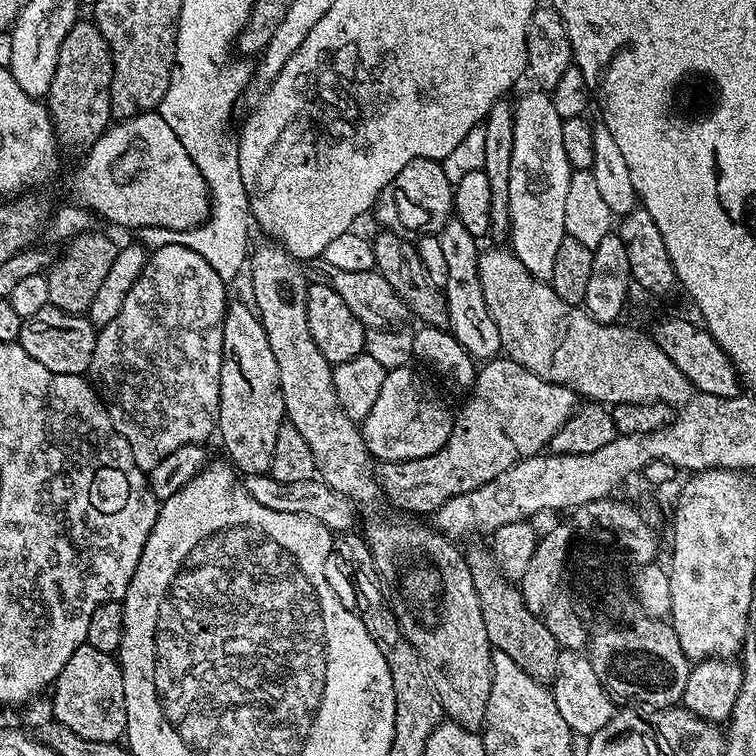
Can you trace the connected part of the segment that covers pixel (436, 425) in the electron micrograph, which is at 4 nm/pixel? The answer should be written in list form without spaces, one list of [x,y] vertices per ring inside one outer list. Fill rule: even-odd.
[[[402,366],[385,373],[378,399],[361,423],[364,444],[375,459],[392,463],[428,457],[440,450],[452,433],[451,410],[449,412],[439,394],[412,369]]]

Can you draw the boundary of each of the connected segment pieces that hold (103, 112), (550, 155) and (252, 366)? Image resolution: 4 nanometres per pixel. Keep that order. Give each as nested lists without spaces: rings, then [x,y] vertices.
[[[77,19],[58,50],[54,82],[50,82],[46,97],[52,125],[56,127],[56,139],[63,147],[65,144],[68,148],[87,149],[113,123],[111,85],[112,55],[106,46],[106,38],[102,38],[91,19]]]
[[[531,90],[514,104],[514,148],[510,158],[510,251],[528,273],[538,280],[551,281],[554,258],[566,235],[566,193],[573,168],[562,147],[564,120],[555,109],[551,95]]]
[[[229,303],[222,326],[222,374],[218,437],[237,473],[262,476],[271,473],[278,426],[286,422],[278,362],[270,350],[260,317],[247,303]]]

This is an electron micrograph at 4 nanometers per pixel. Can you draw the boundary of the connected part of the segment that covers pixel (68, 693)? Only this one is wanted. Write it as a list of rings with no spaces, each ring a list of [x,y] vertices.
[[[83,644],[74,650],[74,654],[70,654],[70,662],[62,666],[50,695],[55,723],[74,730],[74,734],[90,738],[90,742],[111,744],[117,743],[125,735],[124,683],[122,670],[113,653],[94,650],[94,646]]]

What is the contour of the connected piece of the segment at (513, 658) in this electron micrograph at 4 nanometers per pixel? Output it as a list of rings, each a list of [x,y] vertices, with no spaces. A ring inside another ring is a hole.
[[[491,547],[467,549],[466,559],[470,578],[474,578],[474,594],[478,594],[478,606],[482,606],[482,622],[486,622],[486,638],[495,651],[507,654],[510,662],[522,666],[530,678],[541,682],[551,681],[556,674],[561,647],[554,634],[546,630],[543,619],[530,611],[522,598],[519,587],[507,580],[494,562]]]

